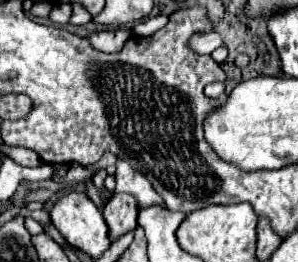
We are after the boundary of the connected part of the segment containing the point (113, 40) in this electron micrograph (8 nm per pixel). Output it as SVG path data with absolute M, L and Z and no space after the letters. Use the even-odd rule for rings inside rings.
M116 28L116 30L104 30L90 36L92 46L96 46L102 52L118 52L122 50L124 42L130 38L130 30Z

